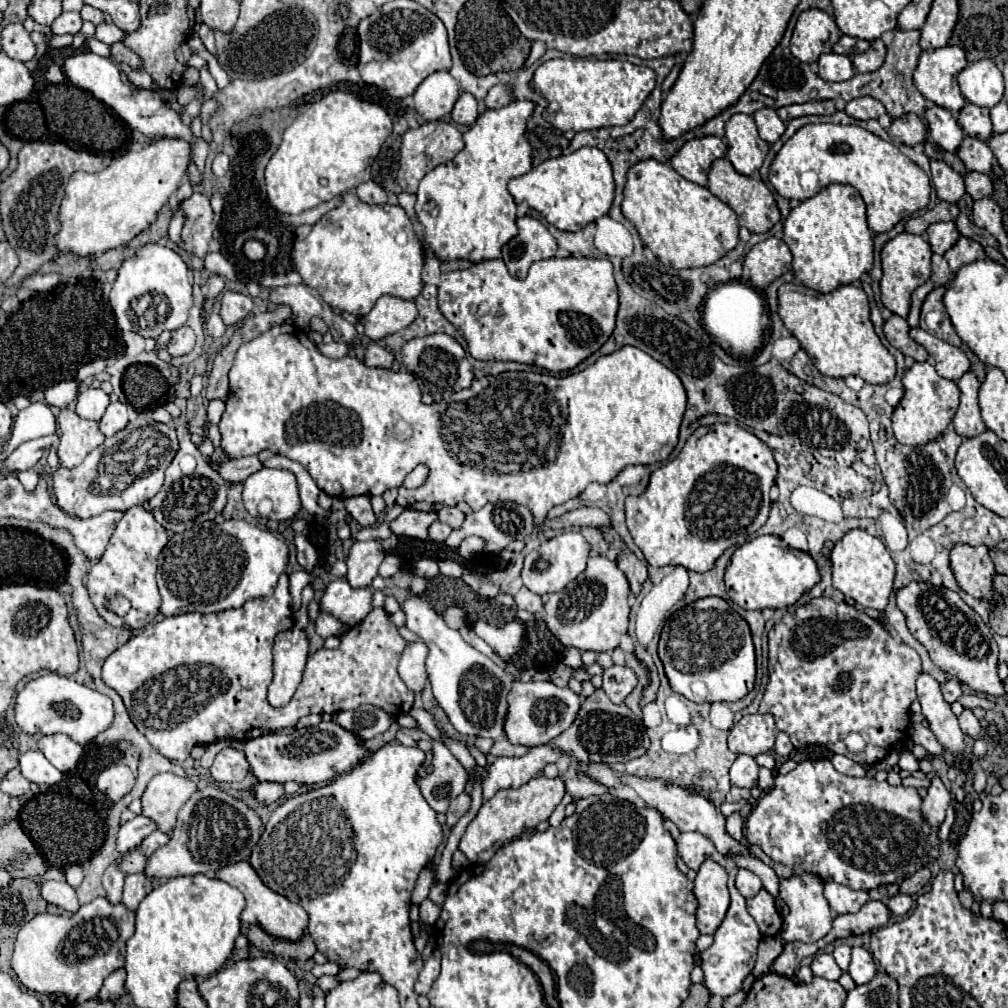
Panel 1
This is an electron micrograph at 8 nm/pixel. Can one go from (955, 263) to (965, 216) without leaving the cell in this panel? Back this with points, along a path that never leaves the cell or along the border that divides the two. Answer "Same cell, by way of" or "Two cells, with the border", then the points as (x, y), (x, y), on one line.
Two cells, with the border (961, 236), (964, 236), (964, 238), (969, 238), (970, 240), (974, 240), (974, 242), (978, 242), (978, 244), (981, 244), (984, 247)

